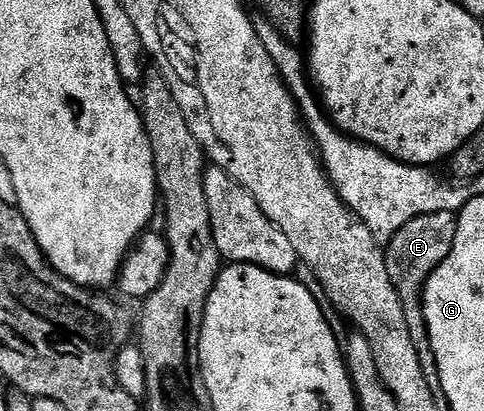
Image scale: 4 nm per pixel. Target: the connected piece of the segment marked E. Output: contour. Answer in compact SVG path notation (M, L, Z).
M451 211L443 213L427 213L423 217L415 217L415 221L407 221L403 229L395 233L395 237L390 239L384 248L385 264L387 273L391 273L391 285L397 287L399 297L403 301L403 313L407 317L407 329L411 329L411 341L419 353L419 365L423 365L423 377L430 381L436 381L439 377L439 365L435 365L435 353L431 353L431 337L427 333L427 321L423 317L423 305L421 304L421 294L425 292L425 283L431 277L431 273L451 253L451 245L455 241L457 232L457 215Z

